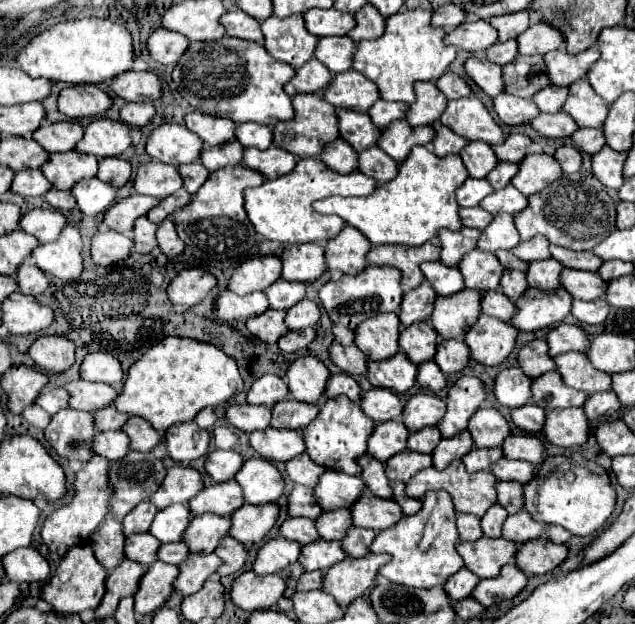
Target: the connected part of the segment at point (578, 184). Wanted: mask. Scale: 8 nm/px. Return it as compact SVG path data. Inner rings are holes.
M582 172L582 180L570 180L564 176L542 192L532 194L528 200L528 208L514 216L522 240L542 234L556 246L570 250L592 250L616 230L614 192L604 188L598 178L592 178L592 174L586 176L586 172Z

